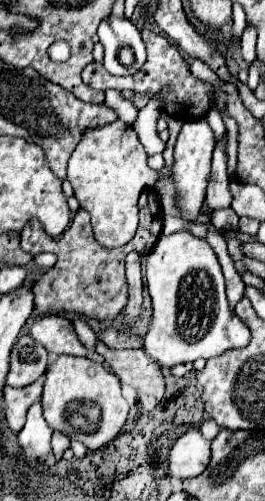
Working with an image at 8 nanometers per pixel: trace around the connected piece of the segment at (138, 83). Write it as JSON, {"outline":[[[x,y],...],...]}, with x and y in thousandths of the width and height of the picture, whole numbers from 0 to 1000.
{"outline":[[[540,58],[532,62],[532,74],[547,82],[547,94],[555,94],[555,122],[540,130],[540,138],[509,150],[487,152],[430,152],[419,150],[389,130],[374,126],[343,126],[321,134],[313,142],[313,162],[366,178],[366,182],[396,182],[396,178],[442,178],[445,182],[498,180],[509,186],[570,186],[585,190],[592,178],[608,178],[615,170],[645,170],[653,182],[638,182],[630,198],[615,202],[615,218],[638,226],[638,230],[660,230],[691,242],[721,242],[721,238],[743,238],[743,234],[766,234],[796,214],[811,214],[811,194],[804,194],[804,174],[743,154],[728,154],[721,138],[713,138],[713,126],[691,118],[683,102],[668,98],[668,90],[653,90],[630,74],[615,70],[592,70],[562,58]]]}

